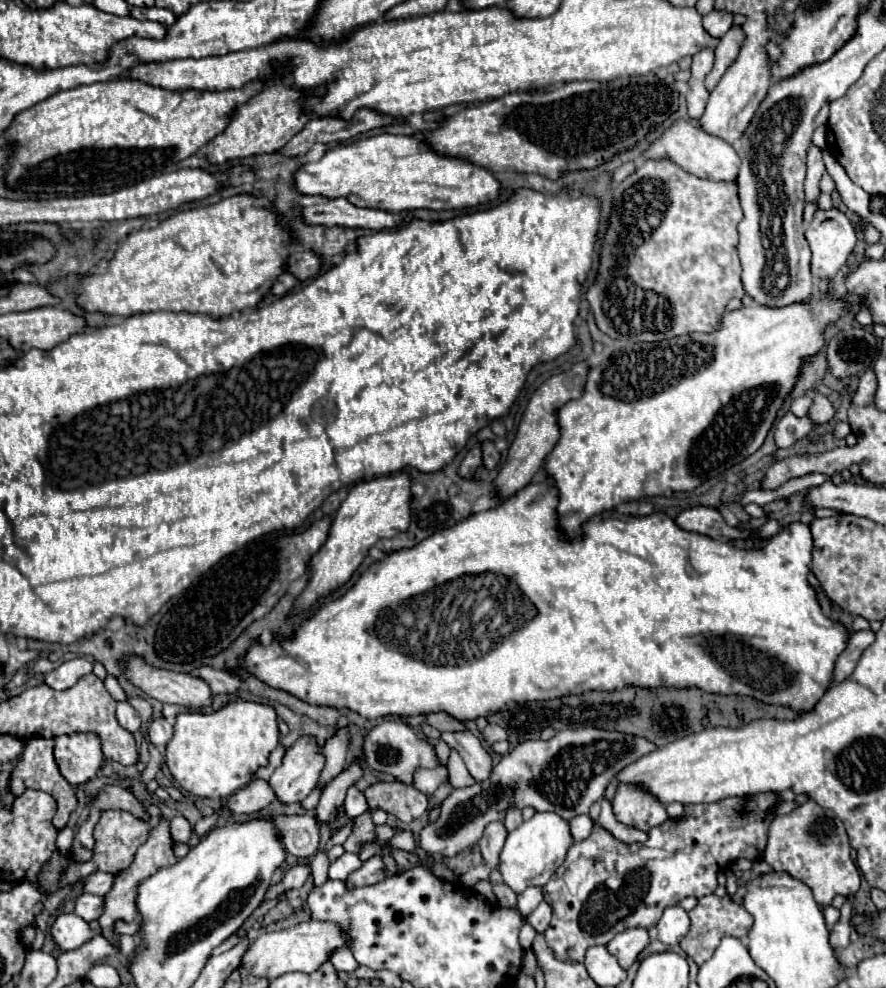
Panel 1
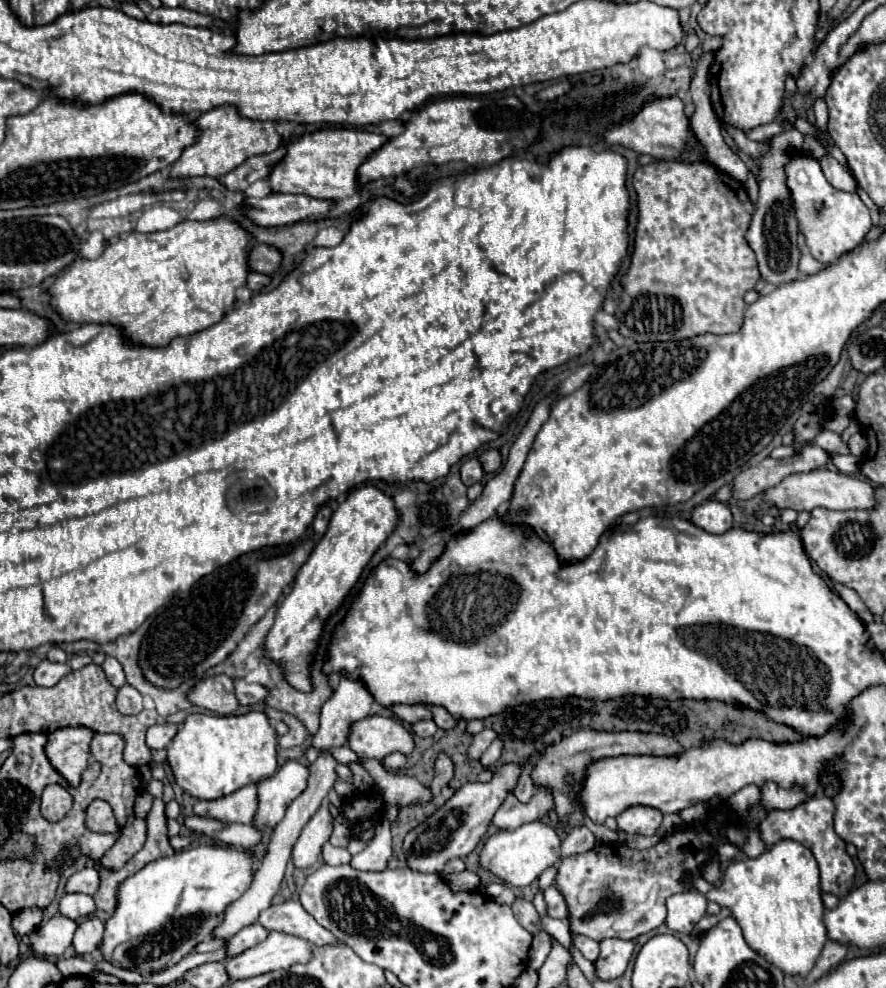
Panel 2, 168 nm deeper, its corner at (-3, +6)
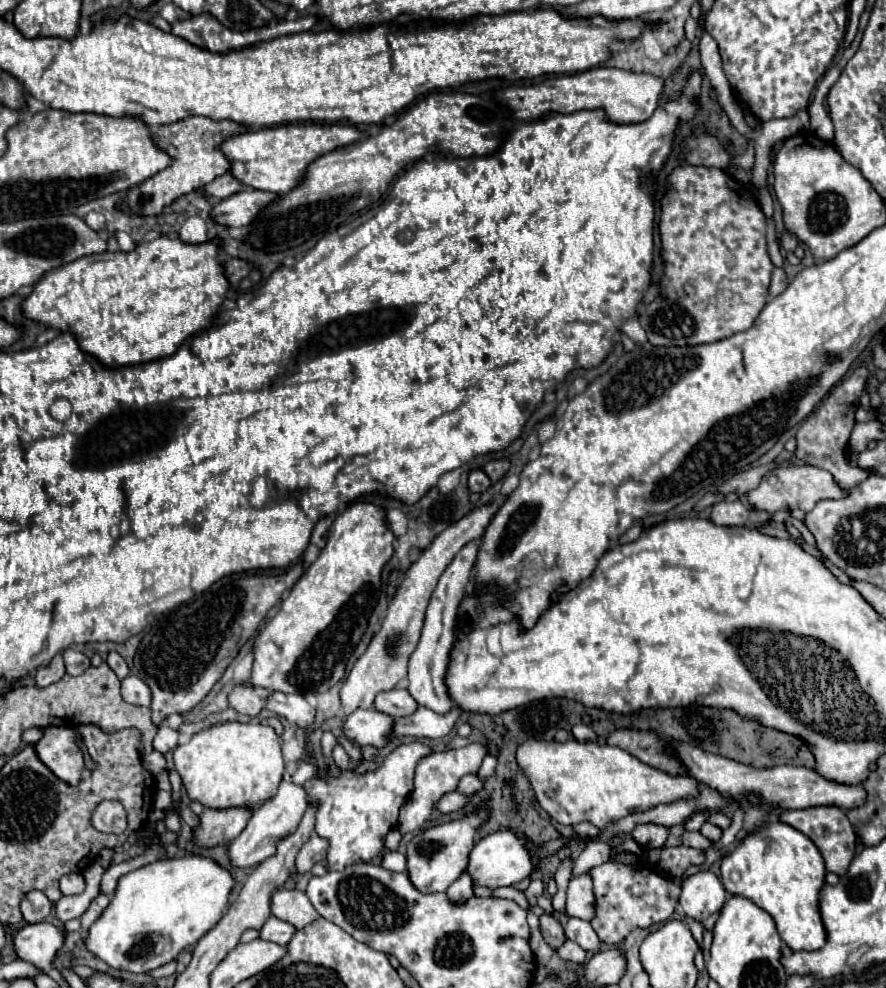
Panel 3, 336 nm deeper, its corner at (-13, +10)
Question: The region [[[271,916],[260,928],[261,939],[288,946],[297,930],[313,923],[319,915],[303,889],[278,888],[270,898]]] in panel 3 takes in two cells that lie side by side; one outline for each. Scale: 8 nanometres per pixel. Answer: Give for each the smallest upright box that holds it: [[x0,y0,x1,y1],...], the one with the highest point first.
[[270,888,319,930],[259,916,296,946]]

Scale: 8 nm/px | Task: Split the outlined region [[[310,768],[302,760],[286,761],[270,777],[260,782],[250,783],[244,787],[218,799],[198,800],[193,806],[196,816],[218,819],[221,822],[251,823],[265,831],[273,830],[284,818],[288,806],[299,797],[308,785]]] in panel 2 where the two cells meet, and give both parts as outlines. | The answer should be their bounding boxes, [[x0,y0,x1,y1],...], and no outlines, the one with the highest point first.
[[253,760,310,831],[193,783,258,823]]

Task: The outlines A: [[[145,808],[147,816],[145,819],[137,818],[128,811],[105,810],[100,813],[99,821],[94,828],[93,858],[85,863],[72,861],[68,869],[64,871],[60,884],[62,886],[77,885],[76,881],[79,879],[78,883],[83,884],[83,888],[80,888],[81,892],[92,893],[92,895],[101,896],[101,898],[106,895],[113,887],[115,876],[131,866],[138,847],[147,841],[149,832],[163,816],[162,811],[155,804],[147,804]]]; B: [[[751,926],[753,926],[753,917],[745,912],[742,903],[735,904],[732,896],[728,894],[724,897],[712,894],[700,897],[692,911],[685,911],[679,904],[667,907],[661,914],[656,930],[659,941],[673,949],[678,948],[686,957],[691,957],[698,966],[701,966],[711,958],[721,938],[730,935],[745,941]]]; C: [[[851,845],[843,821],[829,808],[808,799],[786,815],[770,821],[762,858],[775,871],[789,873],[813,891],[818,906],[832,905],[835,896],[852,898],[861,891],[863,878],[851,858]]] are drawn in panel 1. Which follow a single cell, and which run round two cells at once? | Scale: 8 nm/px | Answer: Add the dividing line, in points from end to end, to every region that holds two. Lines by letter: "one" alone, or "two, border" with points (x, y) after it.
A: two, border (114, 876), (109, 872), (97, 870), (80, 881)
B: two, border (688, 911), (689, 928), (679, 942), (678, 947)
C: one

